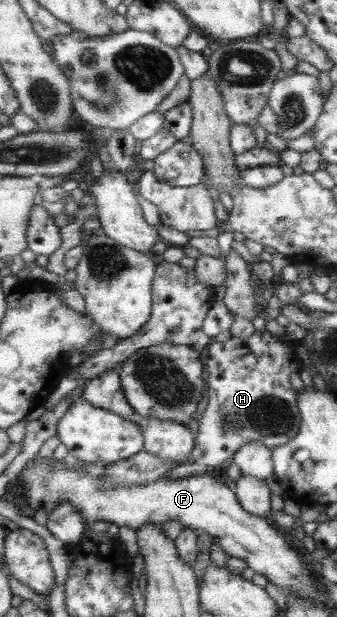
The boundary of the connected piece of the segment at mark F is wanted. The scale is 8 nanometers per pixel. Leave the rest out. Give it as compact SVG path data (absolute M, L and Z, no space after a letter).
M38 455L22 473L17 484L22 487L25 503L31 513L56 511L60 505L70 501L78 513L82 513L90 523L106 521L118 527L128 527L135 531L144 530L153 524L165 524L167 521L179 521L184 527L196 531L209 532L219 539L221 547L231 555L248 563L256 573L268 575L272 583L287 589L287 593L296 592L312 600L320 599L320 591L312 585L311 572L302 571L302 559L290 547L284 530L271 523L268 518L254 515L248 511L238 497L233 483L221 483L210 472L204 475L192 475L187 478L168 479L166 476L134 486L110 486L104 480L106 474L100 469L77 471L69 463L69 458L54 461Z

